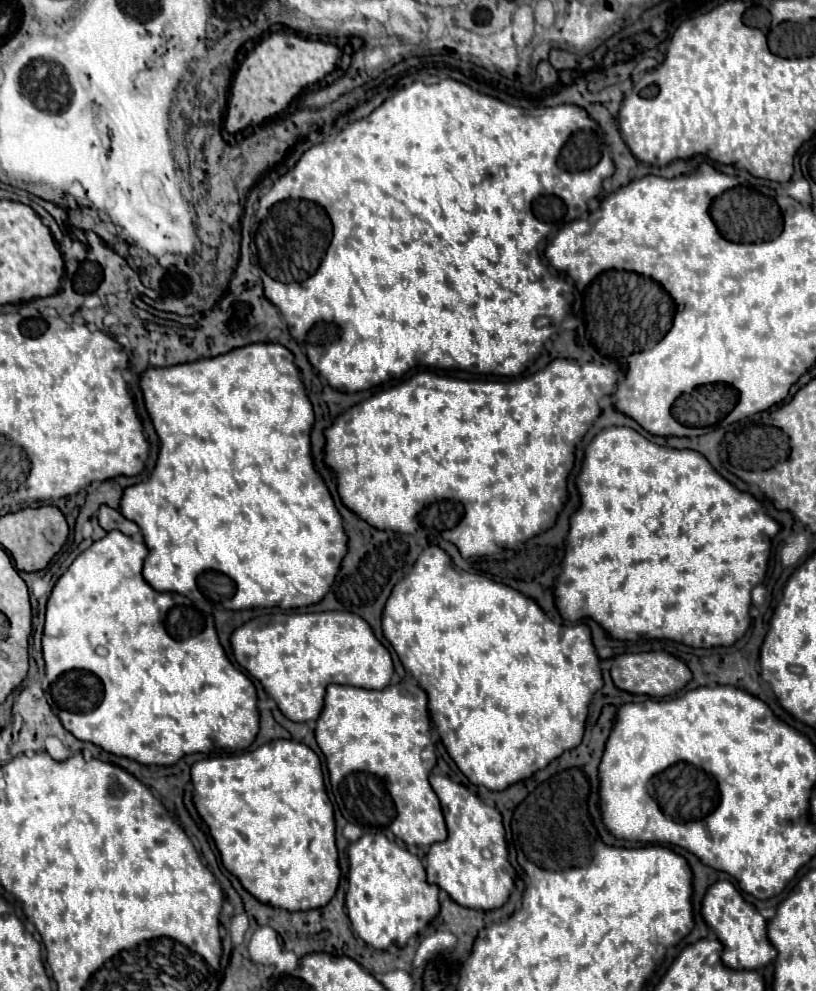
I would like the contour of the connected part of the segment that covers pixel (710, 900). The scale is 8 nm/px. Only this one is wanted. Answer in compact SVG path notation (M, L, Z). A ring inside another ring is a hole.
M719 881L711 885L701 903L701 917L715 931L717 939L723 945L723 965L727 969L757 969L771 963L777 957L777 951L767 939L767 921L749 905L739 889L729 881Z

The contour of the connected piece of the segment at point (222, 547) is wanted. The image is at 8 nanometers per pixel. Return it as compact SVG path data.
M253 343L237 347L231 353L199 359L193 363L179 363L163 369L145 369L139 375L139 387L143 393L145 409L151 417L155 433L159 435L161 447L155 469L149 479L139 485L129 485L119 501L119 511L129 521L135 521L143 533L143 541L149 555L143 563L143 579L157 591L175 591L193 603L203 603L211 609L251 609L251 607L277 607L277 609L297 609L307 607L323 599L335 581L339 563L347 551L347 537L343 531L343 521L333 505L333 499L321 483L321 477L313 469L309 433L313 427L313 407L305 395L305 387L299 379L299 371L293 363L293 355L287 347L279 343Z

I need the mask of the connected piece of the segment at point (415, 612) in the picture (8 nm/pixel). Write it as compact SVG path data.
M439 547L423 549L421 555L419 555L419 561L415 561L415 569L411 569L411 573L407 573L407 577L403 577L403 581L399 581L399 585L395 585L395 589L391 591L391 597L387 599L387 605L383 607L381 625L383 625L385 639L395 649L405 671L409 671L415 677L415 681L419 683L419 687L427 693L427 697L429 697L429 719L431 719L433 727L437 729L441 743L445 745L447 753L457 763L461 773L473 785L483 785L491 791L503 791L509 785L515 785L523 779L529 779L535 771L545 769L563 751L573 749L581 743L581 737L583 737L583 731L585 731L589 701L591 701L593 693L597 689L601 689L601 685L603 685L603 677L601 677L601 671L599 671L599 659L595 655L591 633L585 625L577 625L577 623L575 625L567 625L567 623L557 625L553 619L549 619L539 609L539 605L535 601L527 599L519 591L515 591L507 585L495 583L491 579L485 579L483 574L455 569L451 565L451 559Z

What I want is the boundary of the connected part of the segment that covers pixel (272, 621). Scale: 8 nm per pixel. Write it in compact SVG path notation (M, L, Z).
M323 611L323 613L273 613L269 617L257 617L257 619L251 619L247 621L245 625L241 625L239 629L233 631L231 635L231 649L233 649L233 655L235 655L235 661L245 669L249 671L249 675L253 675L255 679L261 681L263 689L269 693L269 697L277 703L277 707L281 709L281 713L291 719L291 721L315 721L323 709L323 697L325 697L325 689L327 685L331 683L339 683L339 685L357 685L357 687L365 687L365 689L383 689L389 685L389 679L393 675L393 661L391 661L391 655L389 651L375 639L371 627L357 615L353 613L343 613L343 611Z

